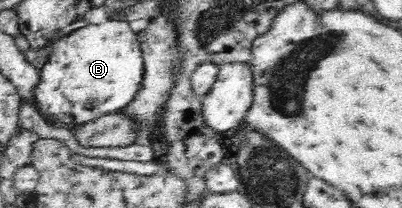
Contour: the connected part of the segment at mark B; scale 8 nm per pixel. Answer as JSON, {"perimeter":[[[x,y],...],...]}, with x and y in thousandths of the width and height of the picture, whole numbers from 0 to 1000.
{"perimeter":[[[269,91],[246,115],[219,115],[182,135],[129,192],[129,236],[100,332],[97,409],[85,428],[95,538],[122,563],[127,587],[152,587],[172,606],[199,606],[244,563],[284,548],[336,490],[358,389],[358,284],[343,159],[331,154],[316,101]]]}

